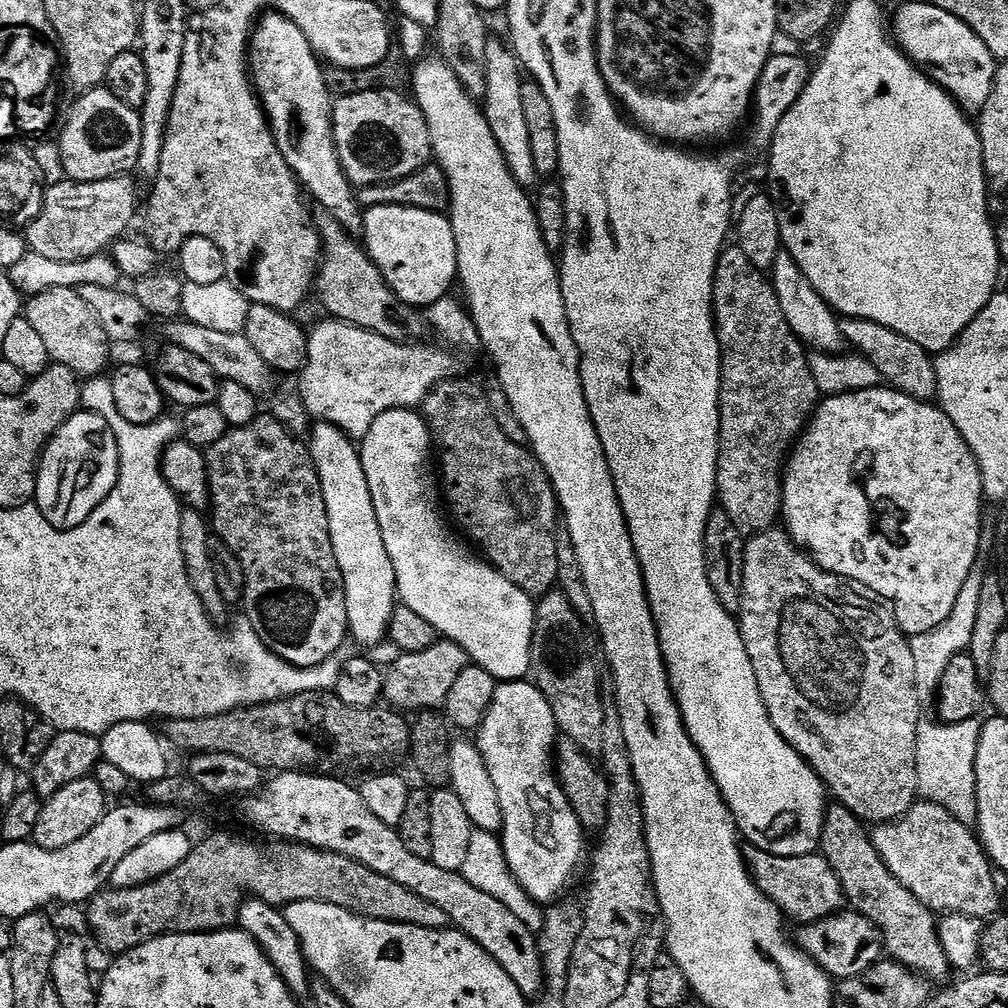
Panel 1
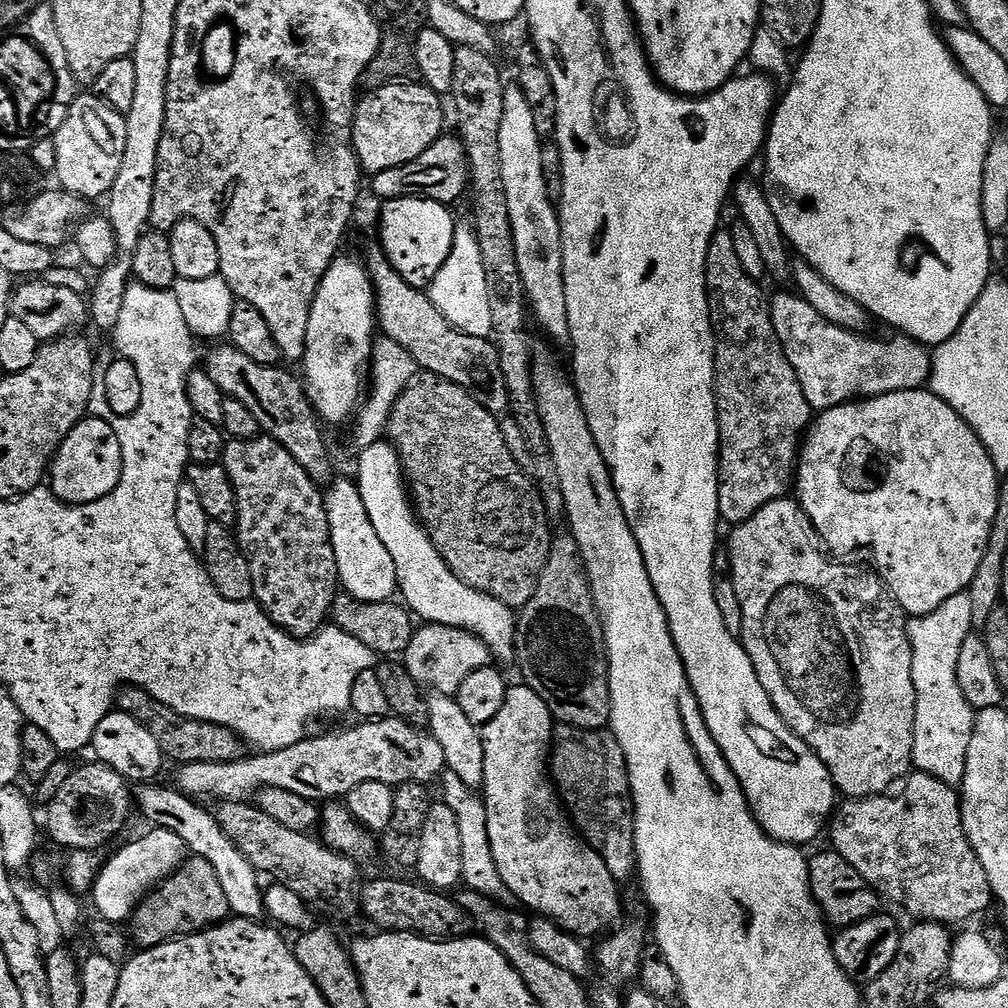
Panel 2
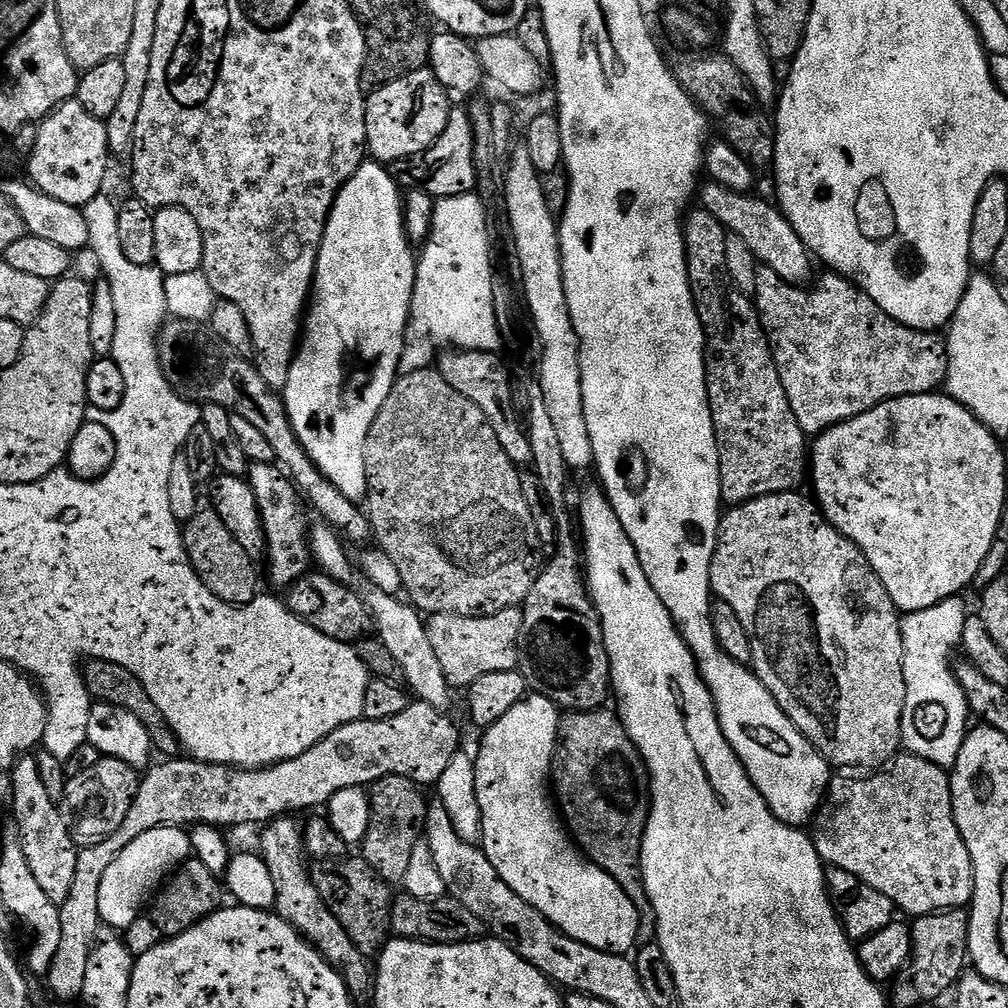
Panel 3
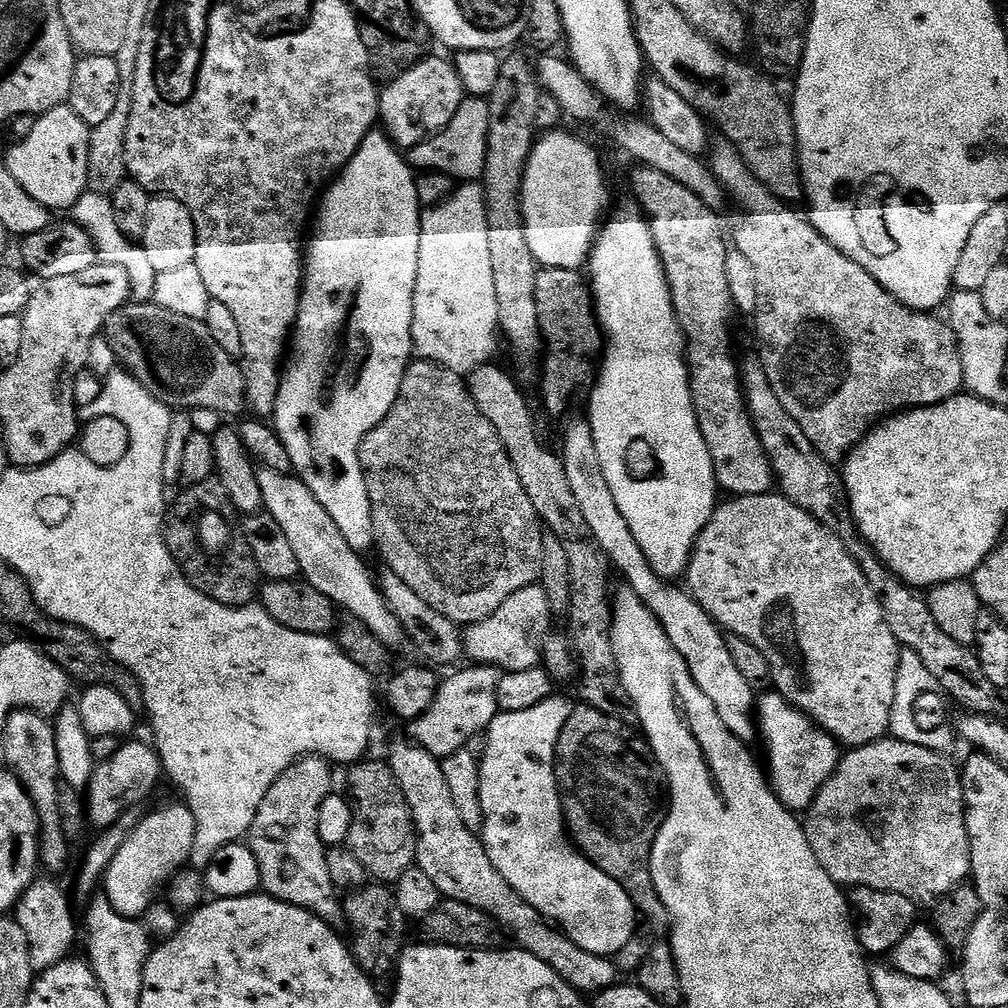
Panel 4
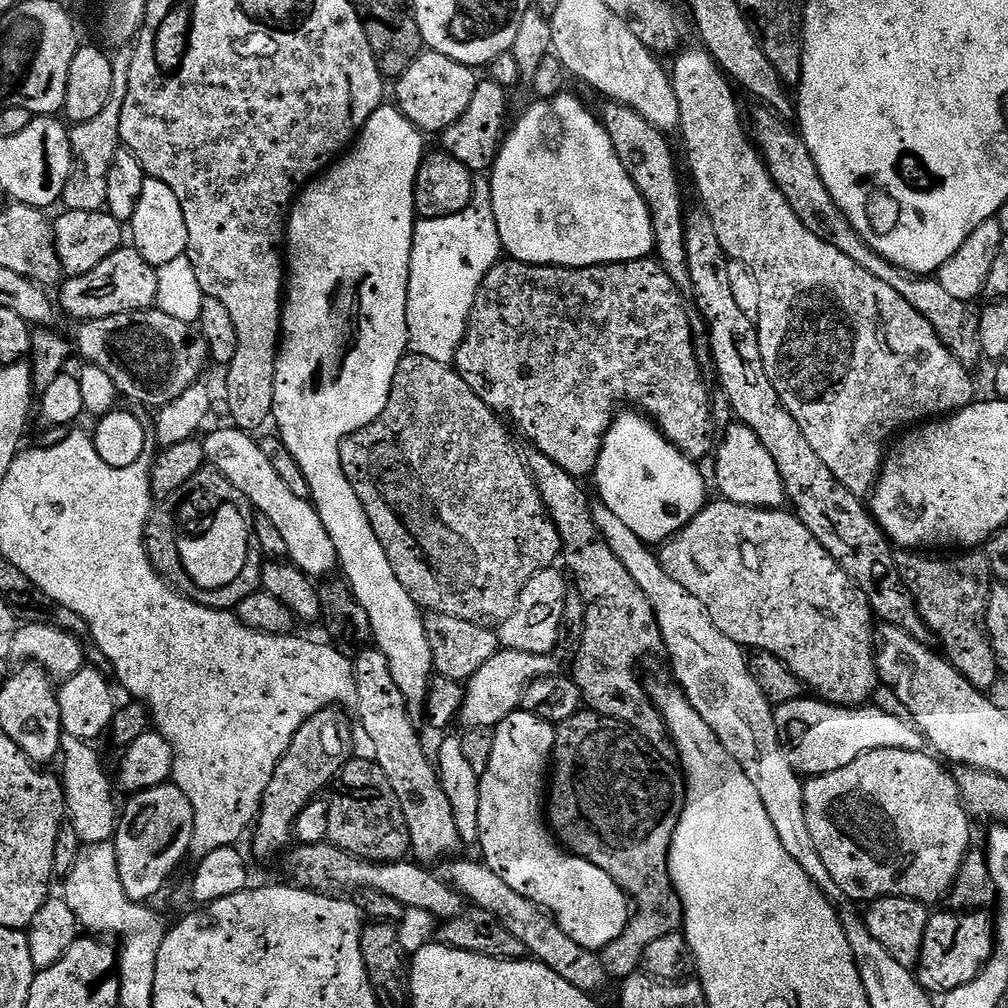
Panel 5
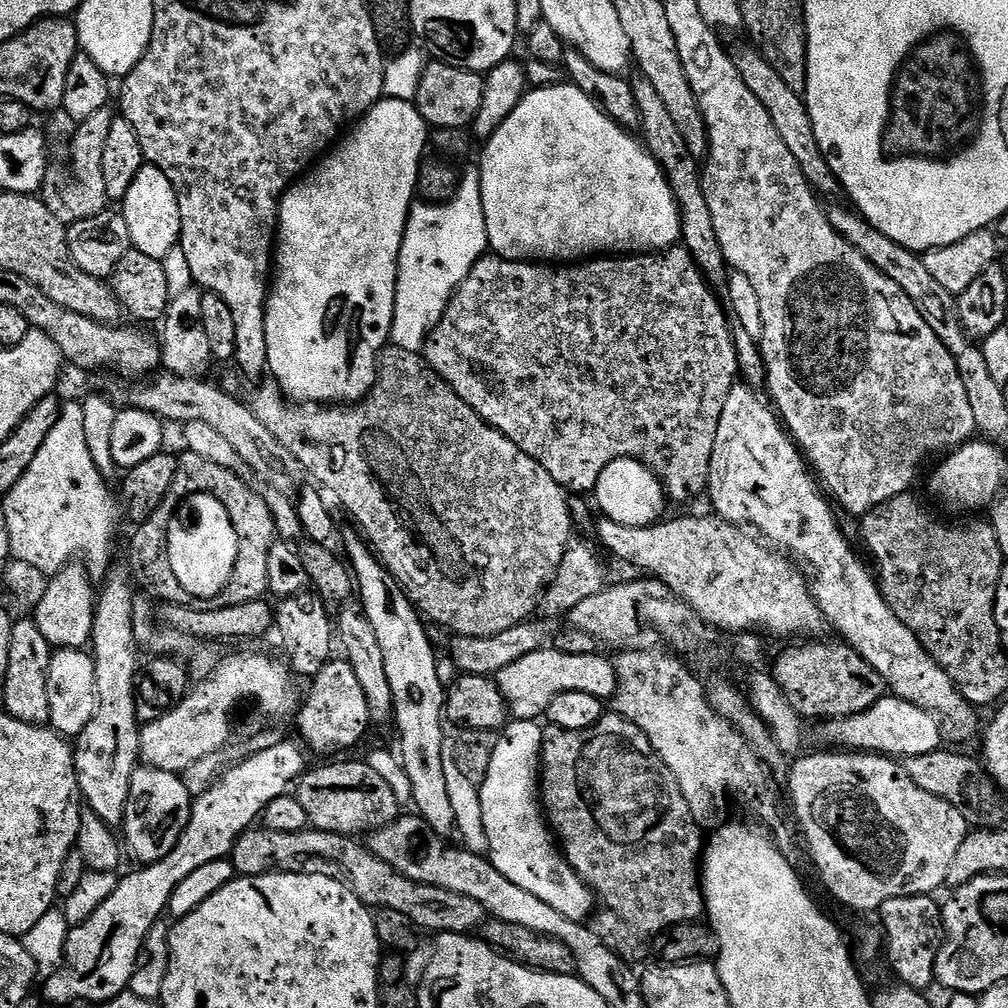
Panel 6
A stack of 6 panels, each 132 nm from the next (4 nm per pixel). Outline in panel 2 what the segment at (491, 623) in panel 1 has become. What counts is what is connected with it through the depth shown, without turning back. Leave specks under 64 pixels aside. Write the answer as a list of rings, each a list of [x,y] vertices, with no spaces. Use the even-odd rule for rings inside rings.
[[[381,442],[363,449],[359,453],[360,465],[356,468],[354,483],[362,494],[362,502],[366,502],[366,514],[370,514],[370,522],[374,522],[374,530],[378,530],[378,538],[382,538],[382,546],[394,558],[394,570],[396,571],[396,583],[399,595],[403,603],[421,621],[429,624],[441,624],[442,626],[454,626],[467,632],[473,632],[484,645],[488,647],[489,653],[500,660],[515,661],[516,658],[516,617],[517,613],[508,608],[502,602],[498,602],[492,596],[484,592],[474,590],[466,586],[446,566],[444,559],[434,546],[432,539],[428,537],[424,525],[420,523],[412,502],[410,494],[406,489],[404,470],[400,467],[400,460],[395,448],[391,443]]]

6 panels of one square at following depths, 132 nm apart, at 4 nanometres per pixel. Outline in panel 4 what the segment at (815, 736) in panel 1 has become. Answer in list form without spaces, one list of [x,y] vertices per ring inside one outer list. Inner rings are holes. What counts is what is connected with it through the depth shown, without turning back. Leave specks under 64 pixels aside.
[[[782,494],[728,498],[725,504],[723,501],[712,513],[708,525],[702,529],[699,538],[696,539],[696,547],[692,549],[692,560],[688,564],[686,573],[687,580],[686,588],[692,599],[702,606],[702,610],[706,610],[708,617],[715,620],[725,633],[746,638],[746,642],[751,642],[753,646],[758,646],[758,650],[762,650],[762,655],[766,657],[766,662],[770,666],[771,687],[792,707],[803,712],[817,728],[827,732],[849,749],[872,744],[875,740],[883,740],[889,735],[892,703],[896,693],[896,675],[900,669],[902,649],[894,634],[890,634],[890,626],[886,626],[886,618],[882,614],[878,594],[870,590],[870,582],[866,574],[860,569],[856,559],[849,554],[843,540],[835,536],[826,525],[815,520],[810,513],[802,510],[794,502],[790,502]]]

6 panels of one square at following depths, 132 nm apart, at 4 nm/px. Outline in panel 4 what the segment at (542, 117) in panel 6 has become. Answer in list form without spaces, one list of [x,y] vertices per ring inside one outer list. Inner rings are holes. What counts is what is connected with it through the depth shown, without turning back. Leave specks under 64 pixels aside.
[[[564,131],[543,133],[533,144],[524,171],[520,205],[524,215],[526,243],[537,265],[540,268],[580,270],[592,255],[592,245],[596,243],[605,219],[608,180],[604,177],[599,154],[582,137]]]

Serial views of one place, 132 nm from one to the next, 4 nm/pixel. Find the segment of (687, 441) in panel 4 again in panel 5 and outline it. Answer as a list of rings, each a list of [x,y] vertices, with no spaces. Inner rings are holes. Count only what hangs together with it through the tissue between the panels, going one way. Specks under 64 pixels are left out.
[[[636,410],[621,411],[604,435],[604,445],[596,463],[594,481],[600,491],[599,503],[614,510],[614,514],[618,514],[618,518],[622,518],[645,544],[659,546],[681,532],[704,509],[704,476],[696,468],[699,468],[697,461],[678,451],[647,416]]]

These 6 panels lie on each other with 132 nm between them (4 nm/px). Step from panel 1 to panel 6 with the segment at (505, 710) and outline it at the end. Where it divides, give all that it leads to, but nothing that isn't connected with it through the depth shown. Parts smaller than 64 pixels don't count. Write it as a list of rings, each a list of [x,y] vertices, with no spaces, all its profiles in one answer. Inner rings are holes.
[[[513,719],[504,725],[499,738],[498,746],[494,748],[494,759],[490,762],[490,770],[478,786],[482,802],[482,826],[486,826],[488,843],[486,855],[498,874],[506,874],[506,878],[510,878],[514,886],[522,886],[522,890],[542,898],[542,902],[547,902],[553,910],[558,910],[558,914],[566,914],[566,918],[587,921],[587,916],[592,912],[592,904],[594,912],[592,890],[571,868],[568,859],[560,851],[542,807],[540,751],[544,748],[544,728],[535,720]]]

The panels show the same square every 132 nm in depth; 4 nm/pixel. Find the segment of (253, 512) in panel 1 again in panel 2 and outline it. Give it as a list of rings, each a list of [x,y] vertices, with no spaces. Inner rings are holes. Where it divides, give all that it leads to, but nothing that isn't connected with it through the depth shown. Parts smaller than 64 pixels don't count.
[[[263,434],[253,440],[229,439],[224,446],[222,463],[236,495],[234,539],[240,543],[244,563],[250,566],[256,603],[273,624],[291,636],[307,638],[314,635],[325,627],[340,584],[321,485],[314,483],[306,470],[294,462],[286,446]]]

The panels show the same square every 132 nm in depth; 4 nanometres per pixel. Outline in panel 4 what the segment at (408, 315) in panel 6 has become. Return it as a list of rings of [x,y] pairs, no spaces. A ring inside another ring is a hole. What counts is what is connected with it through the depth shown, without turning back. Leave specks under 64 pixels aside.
[[[464,182],[452,192],[447,199],[429,207],[420,217],[420,241],[418,242],[418,278],[414,286],[414,318],[412,319],[412,347],[421,361],[440,364],[444,368],[454,370],[459,376],[467,377],[476,372],[482,365],[489,363],[496,352],[496,336],[498,340],[498,294],[494,294],[494,269],[490,262],[490,241],[486,226],[486,206],[484,205],[484,189],[479,183]]]

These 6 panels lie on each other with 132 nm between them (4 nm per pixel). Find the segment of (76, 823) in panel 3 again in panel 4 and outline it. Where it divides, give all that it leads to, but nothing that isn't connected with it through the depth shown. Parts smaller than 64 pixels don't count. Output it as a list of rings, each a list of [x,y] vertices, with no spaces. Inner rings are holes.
[[[121,743],[114,758],[101,760],[93,767],[92,777],[86,789],[86,820],[96,830],[103,830],[116,824],[124,813],[135,809],[156,788],[156,783],[162,780],[160,756],[151,743],[127,744]]]

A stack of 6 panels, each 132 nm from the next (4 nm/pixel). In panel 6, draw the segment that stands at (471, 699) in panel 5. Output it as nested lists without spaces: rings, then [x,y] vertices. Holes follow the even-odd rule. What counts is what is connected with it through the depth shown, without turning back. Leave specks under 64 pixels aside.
[[[545,646],[538,649],[534,654],[526,654],[526,658],[520,658],[511,666],[506,666],[494,677],[496,685],[500,688],[500,693],[504,701],[508,703],[508,711],[518,720],[535,720],[547,717],[550,702],[558,698],[558,694],[566,694],[570,691],[577,691],[578,694],[594,694],[594,698],[608,702],[615,697],[618,677],[615,663],[611,659],[607,660],[603,654],[566,654],[556,649],[554,646]]]

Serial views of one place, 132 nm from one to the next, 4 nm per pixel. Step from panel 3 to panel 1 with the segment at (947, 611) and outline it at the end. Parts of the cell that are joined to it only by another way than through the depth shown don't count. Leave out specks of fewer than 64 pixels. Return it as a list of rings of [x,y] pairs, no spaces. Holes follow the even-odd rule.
[[[981,569],[972,570],[969,578],[962,584],[962,591],[958,594],[958,601],[950,617],[934,630],[926,634],[911,637],[912,653],[914,654],[915,688],[921,701],[931,701],[939,691],[941,676],[946,666],[962,651],[967,651],[970,639],[973,638],[975,615],[978,614],[979,595],[984,585],[985,573]],[[979,719],[957,724],[921,723],[916,743],[916,791],[921,797],[954,814],[963,824],[971,825],[976,818],[976,751],[980,737]]]

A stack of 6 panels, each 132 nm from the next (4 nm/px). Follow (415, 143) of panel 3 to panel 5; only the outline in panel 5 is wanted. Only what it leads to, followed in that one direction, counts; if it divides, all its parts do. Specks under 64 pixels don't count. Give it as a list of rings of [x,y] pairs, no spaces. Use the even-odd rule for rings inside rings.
[[[431,50],[420,53],[420,57],[395,81],[395,107],[421,133],[439,134],[445,132],[462,114],[466,114],[466,106],[470,106],[470,98],[474,98],[474,90],[478,83],[478,76],[471,68],[464,64],[446,58],[446,54],[438,54]]]

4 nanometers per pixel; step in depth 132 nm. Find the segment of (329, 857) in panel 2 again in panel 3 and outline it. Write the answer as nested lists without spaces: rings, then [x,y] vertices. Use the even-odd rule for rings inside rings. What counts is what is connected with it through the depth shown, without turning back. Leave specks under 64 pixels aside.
[[[345,858],[343,860],[325,860],[311,869],[314,886],[326,902],[326,906],[346,926],[346,934],[354,938],[358,950],[372,958],[384,951],[385,944],[393,935],[392,902],[393,889],[388,881],[383,880],[362,858]]]

